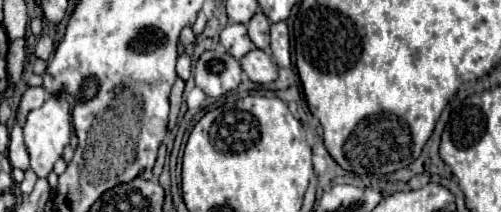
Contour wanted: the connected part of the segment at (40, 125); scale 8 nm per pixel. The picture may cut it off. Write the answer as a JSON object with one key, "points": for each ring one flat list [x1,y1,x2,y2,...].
{"points":[[64,94,50,96,38,110,32,110,28,114,24,126,24,142,30,154,30,168,36,172,38,178,46,178,54,170,54,164,56,160,62,158,64,148,70,144,70,138,72,138,72,114]]}

